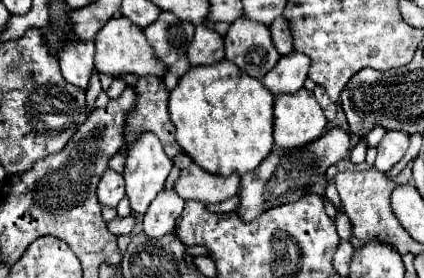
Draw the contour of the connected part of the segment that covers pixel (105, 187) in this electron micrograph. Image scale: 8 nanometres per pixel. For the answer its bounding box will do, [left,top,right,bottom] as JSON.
[98,169,124,207]

